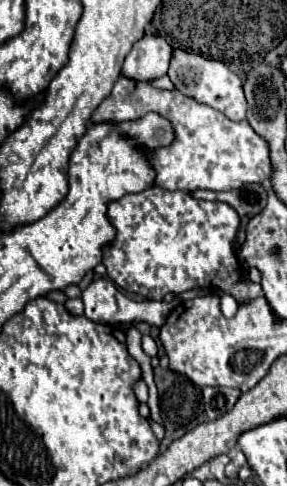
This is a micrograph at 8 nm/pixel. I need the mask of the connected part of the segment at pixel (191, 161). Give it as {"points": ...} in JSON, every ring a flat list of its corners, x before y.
{"points":[[124,75,116,81,112,93,92,113,92,123,122,123,142,119,148,111,154,111,168,119,174,129,174,141,168,147,156,147,146,151,150,167,156,171,154,185,164,189,178,189,190,193,194,189,230,191,248,183,266,183,270,173,268,143,254,133,248,121,234,123,208,105,200,105,194,99,172,89,156,89,150,83,134,81]]}

